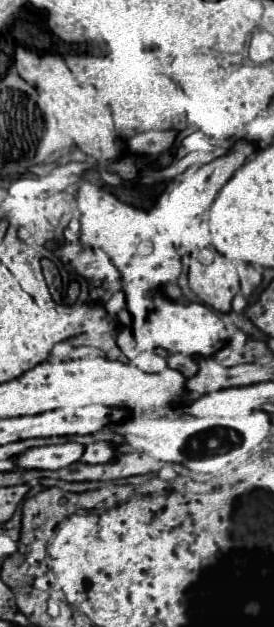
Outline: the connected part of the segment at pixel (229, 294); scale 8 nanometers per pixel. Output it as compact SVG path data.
M213 255L213 263L203 265L189 281L195 295L219 313L231 313L231 301L239 293L239 277L233 263L223 255Z

